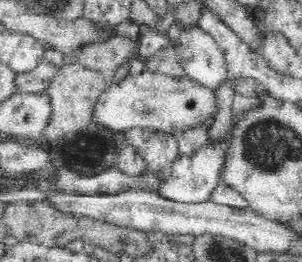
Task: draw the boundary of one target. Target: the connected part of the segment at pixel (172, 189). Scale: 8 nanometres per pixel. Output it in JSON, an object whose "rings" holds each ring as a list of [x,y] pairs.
{"rings":[[[233,123],[231,129],[225,133],[221,141],[208,140],[190,156],[181,154],[169,169],[167,179],[164,184],[157,189],[159,193],[167,199],[183,202],[203,202],[211,199],[212,191],[223,181],[224,165],[228,158],[230,145],[232,144],[234,127],[238,124]]]}

